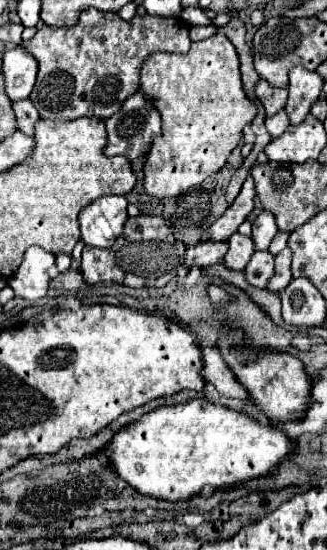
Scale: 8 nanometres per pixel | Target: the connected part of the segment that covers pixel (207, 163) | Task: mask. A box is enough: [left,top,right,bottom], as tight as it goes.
[138,32,258,198]

